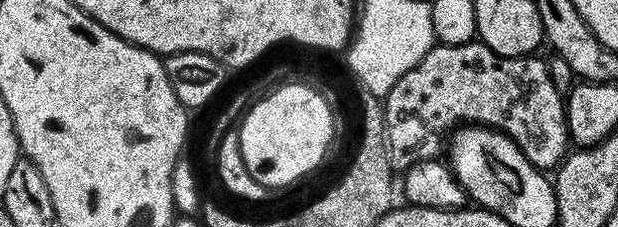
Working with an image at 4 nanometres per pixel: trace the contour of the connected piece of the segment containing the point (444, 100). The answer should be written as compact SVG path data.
M472 41L465 45L439 43L431 47L382 100L383 123L387 126L387 155L396 172L407 171L426 159L439 159L445 144L457 125L482 125L493 127L508 135L525 153L525 157L547 173L558 168L569 154L567 133L567 108L565 99L557 91L546 62L539 57L501 57L484 43Z

